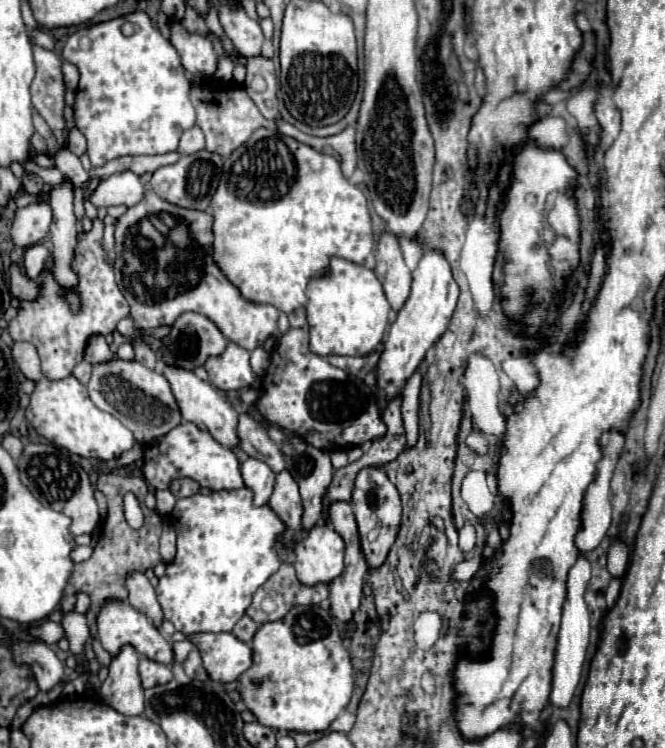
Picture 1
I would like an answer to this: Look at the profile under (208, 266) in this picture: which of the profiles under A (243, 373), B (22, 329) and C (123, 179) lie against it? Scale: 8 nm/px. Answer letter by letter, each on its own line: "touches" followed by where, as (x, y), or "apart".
A: touches (240, 346)
B: touches (120, 290)
C: touches (140, 200)

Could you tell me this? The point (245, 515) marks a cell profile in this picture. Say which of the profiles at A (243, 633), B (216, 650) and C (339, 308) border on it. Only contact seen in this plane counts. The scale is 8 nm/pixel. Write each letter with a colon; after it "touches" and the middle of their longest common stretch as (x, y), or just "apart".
A: touches (237, 622)
B: touches (209, 632)
C: apart

